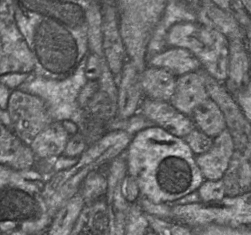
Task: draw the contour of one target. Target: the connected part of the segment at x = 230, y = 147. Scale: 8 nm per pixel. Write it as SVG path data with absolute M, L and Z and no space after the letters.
M228 128L213 138L211 148L200 155L195 155L195 162L206 180L223 179L234 152L233 138Z

